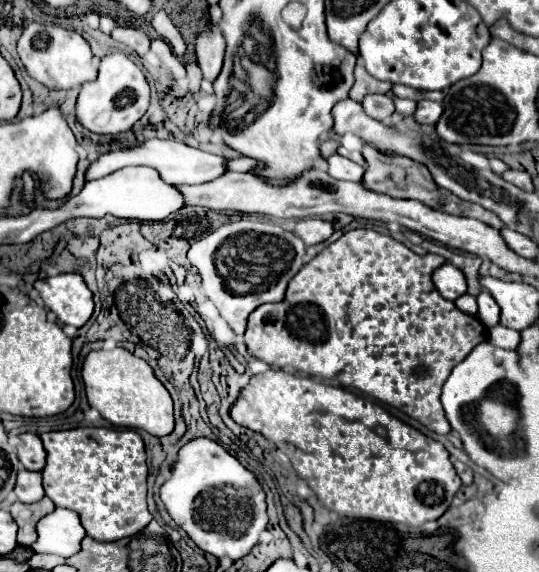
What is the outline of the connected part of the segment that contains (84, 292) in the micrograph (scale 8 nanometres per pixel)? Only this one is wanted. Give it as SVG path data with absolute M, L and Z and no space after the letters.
M76 273L46 277L36 281L34 285L44 299L46 307L64 323L82 327L94 311L92 291L84 283L84 279Z

